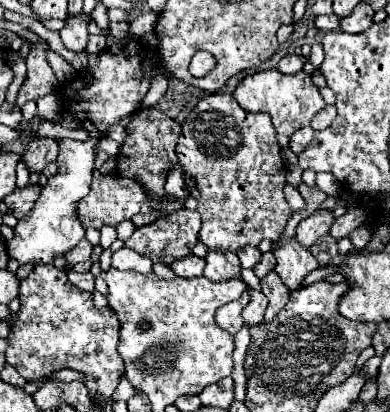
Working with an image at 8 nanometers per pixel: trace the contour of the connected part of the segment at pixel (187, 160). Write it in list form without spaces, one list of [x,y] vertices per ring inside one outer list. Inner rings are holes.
[[[209,94],[199,100],[199,104],[189,112],[183,122],[183,132],[177,142],[177,158],[183,166],[183,178],[189,194],[199,202],[197,212],[201,214],[199,240],[215,252],[237,252],[245,246],[259,246],[263,238],[277,240],[285,230],[291,210],[285,202],[283,188],[285,164],[281,160],[281,146],[275,138],[275,126],[265,114],[249,114],[241,110],[231,94]]]

